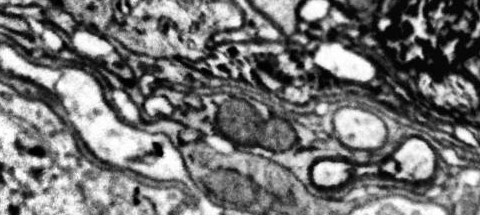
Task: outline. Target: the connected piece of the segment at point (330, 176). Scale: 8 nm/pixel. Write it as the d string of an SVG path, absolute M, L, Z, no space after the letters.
M320 159L312 165L312 183L322 189L332 189L334 183L344 183L358 173L372 175L372 163L354 165L344 159Z

